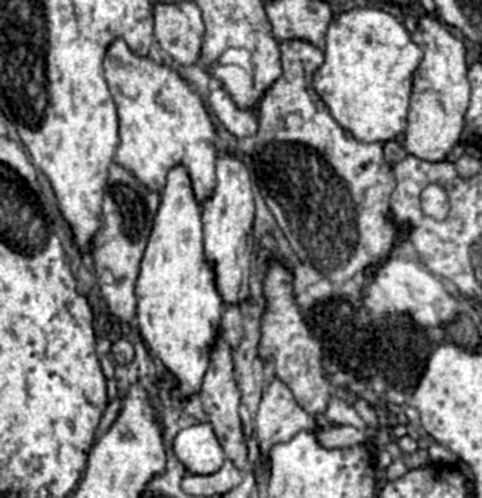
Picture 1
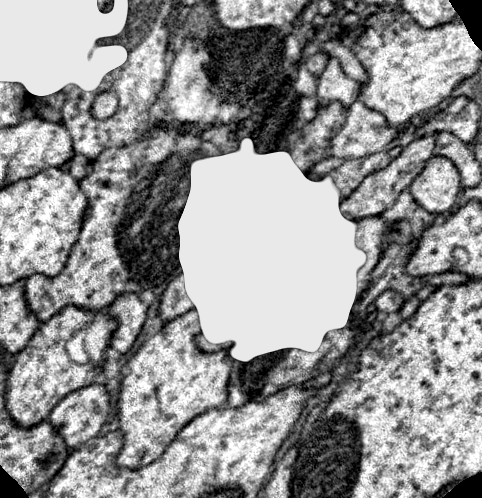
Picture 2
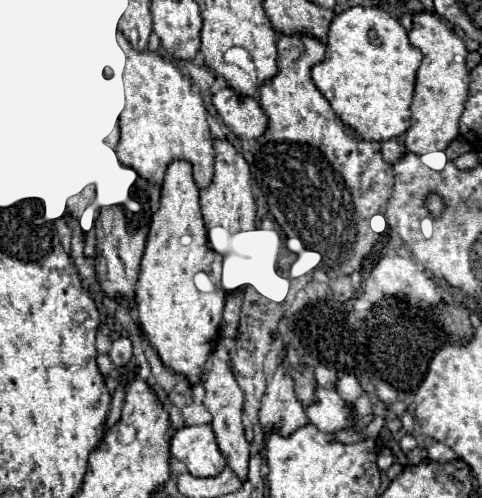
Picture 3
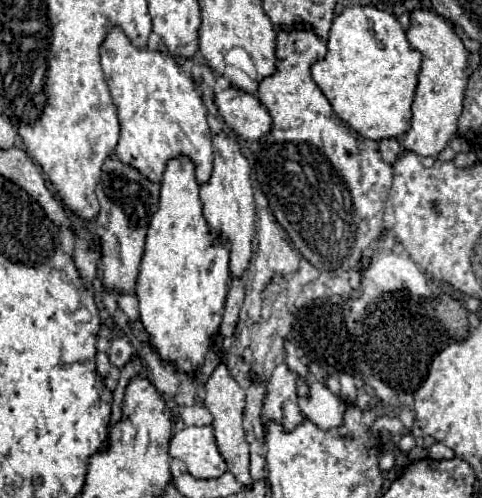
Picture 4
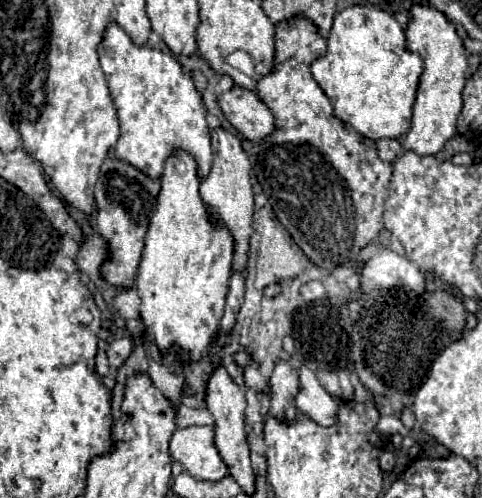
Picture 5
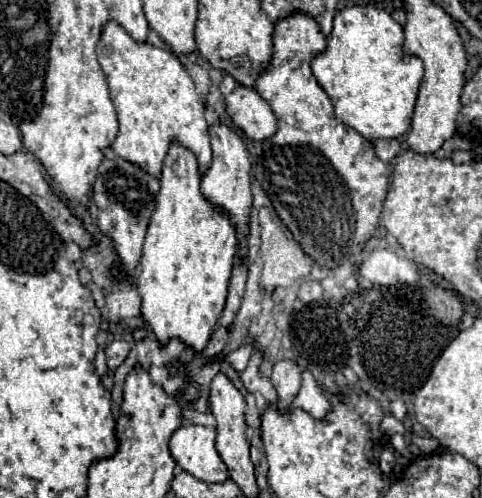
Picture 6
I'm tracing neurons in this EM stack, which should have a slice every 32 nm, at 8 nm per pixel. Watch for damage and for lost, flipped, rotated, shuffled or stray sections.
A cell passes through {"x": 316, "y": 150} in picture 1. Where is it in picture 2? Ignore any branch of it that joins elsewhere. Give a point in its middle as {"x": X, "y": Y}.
{"x": 148, "y": 200}

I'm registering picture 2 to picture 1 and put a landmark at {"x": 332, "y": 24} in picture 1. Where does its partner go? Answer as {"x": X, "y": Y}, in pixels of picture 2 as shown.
{"x": 1, "y": 283}

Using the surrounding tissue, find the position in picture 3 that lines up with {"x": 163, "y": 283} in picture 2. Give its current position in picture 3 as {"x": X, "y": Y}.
{"x": 251, "y": 164}

